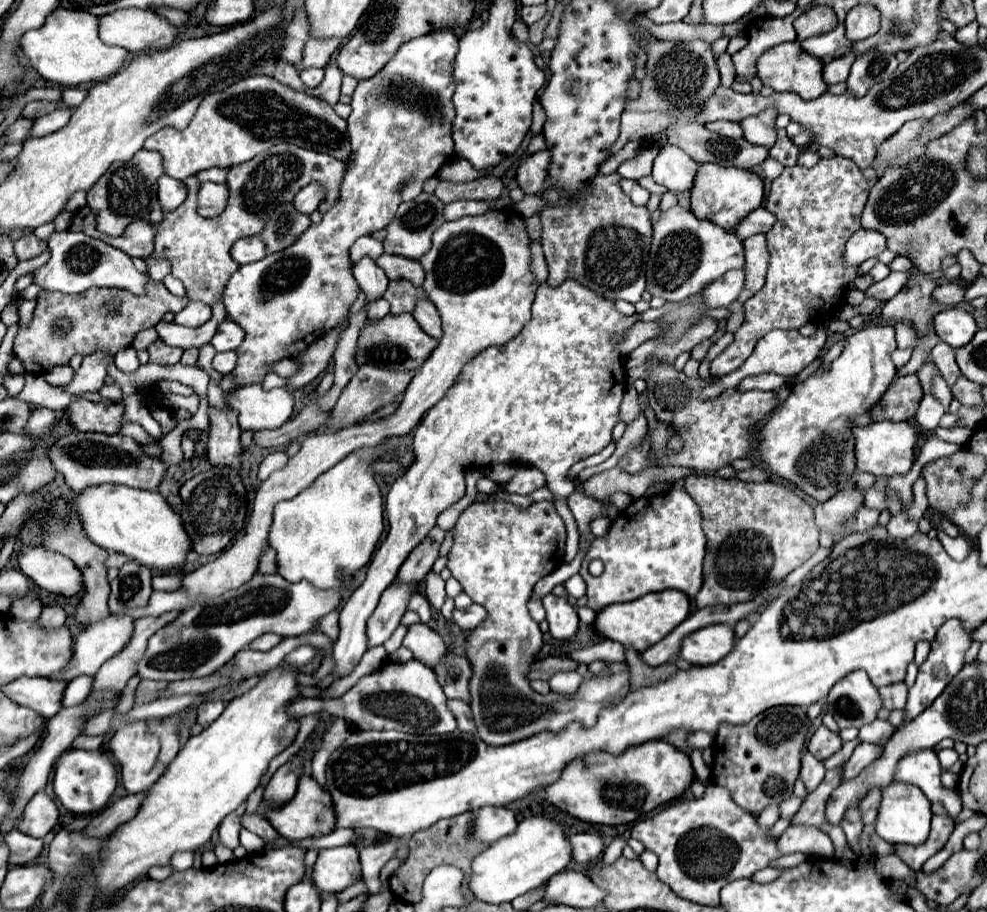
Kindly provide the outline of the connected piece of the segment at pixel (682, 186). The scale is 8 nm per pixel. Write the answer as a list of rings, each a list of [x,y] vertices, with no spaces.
[[[665,145],[659,149],[659,155],[653,163],[653,179],[655,183],[667,187],[669,191],[689,191],[693,185],[693,177],[697,171],[697,163],[679,147]]]

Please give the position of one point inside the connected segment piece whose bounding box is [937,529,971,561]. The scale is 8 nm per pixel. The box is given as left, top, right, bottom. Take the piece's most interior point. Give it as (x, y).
(958, 548)

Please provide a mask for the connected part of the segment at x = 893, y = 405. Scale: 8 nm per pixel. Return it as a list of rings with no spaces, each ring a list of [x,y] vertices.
[[[917,375],[895,377],[885,395],[869,409],[873,421],[907,421],[915,415],[923,397]]]

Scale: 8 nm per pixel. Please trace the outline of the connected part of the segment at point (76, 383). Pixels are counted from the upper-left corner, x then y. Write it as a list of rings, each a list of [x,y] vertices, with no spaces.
[[[101,351],[83,357],[81,367],[75,371],[73,379],[67,385],[63,385],[63,391],[67,391],[73,397],[79,397],[83,393],[99,393],[99,389],[105,385],[105,363],[109,359],[113,359],[113,355]]]

